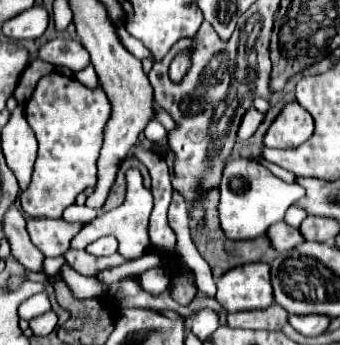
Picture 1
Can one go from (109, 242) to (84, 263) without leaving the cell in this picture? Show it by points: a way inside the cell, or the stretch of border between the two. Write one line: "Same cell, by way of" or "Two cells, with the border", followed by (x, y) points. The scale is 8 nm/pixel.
Two cells, with the border (85, 249), (89, 254), (92, 254), (96, 257), (112, 256), (113, 254), (118, 253)

